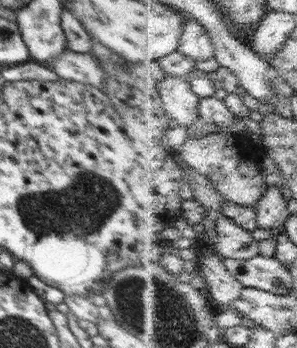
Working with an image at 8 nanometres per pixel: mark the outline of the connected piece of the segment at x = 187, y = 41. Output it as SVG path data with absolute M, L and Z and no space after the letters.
M193 17L186 18L184 43L181 43L181 52L197 61L209 61L217 57L217 49L205 25Z

